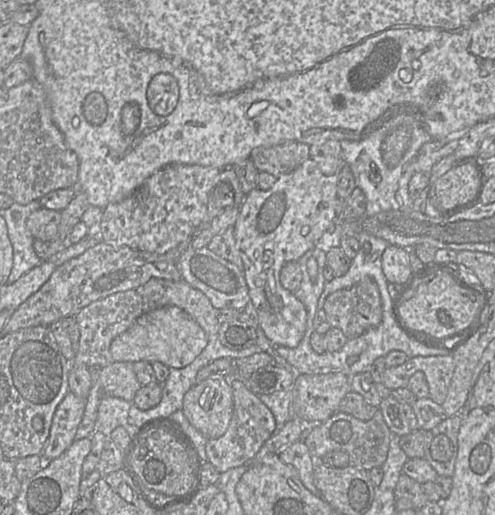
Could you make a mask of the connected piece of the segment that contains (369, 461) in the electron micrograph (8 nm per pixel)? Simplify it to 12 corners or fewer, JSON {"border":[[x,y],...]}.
{"border":[[338,411],[310,426],[314,459],[344,451],[367,471],[387,459],[391,431],[368,421]]}

